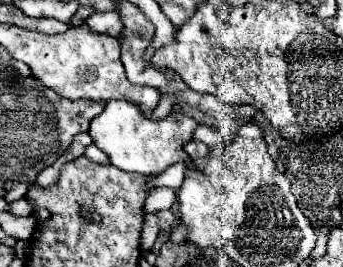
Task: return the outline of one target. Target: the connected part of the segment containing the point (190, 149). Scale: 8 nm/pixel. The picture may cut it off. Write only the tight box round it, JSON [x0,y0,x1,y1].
[185,139,209,159]

